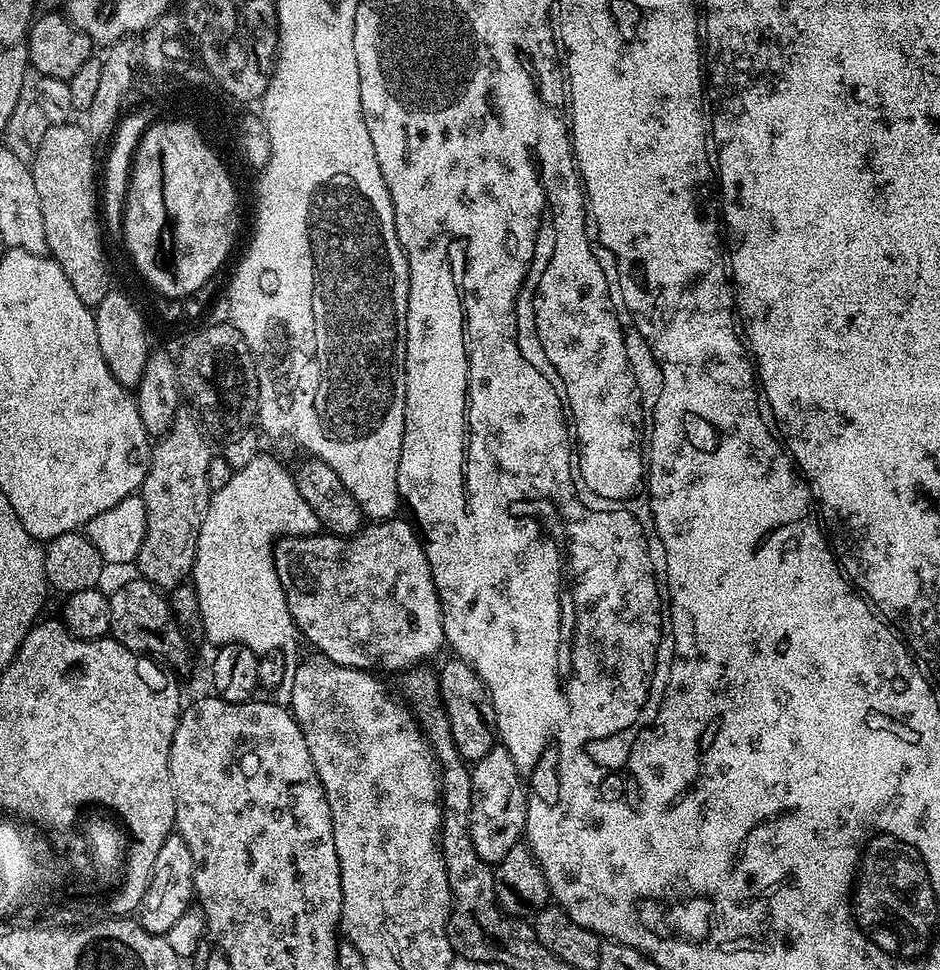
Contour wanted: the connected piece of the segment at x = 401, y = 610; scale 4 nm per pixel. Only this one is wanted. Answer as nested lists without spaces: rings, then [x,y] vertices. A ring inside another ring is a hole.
[[[393,518],[369,523],[367,527],[351,538],[331,534],[317,534],[310,536],[281,536],[277,539],[272,550],[272,557],[274,558],[274,566],[278,570],[278,578],[282,582],[282,590],[288,599],[292,621],[295,622],[299,635],[304,640],[305,638],[308,639],[316,647],[313,649],[319,655],[330,658],[347,668],[376,670],[376,667],[381,664],[388,672],[401,671],[400,673],[403,673],[405,670],[411,670],[428,662],[424,660],[430,659],[439,650],[440,644],[442,648],[445,643],[444,611],[440,609],[440,595],[437,594],[434,586],[434,578],[430,570],[430,562],[424,553],[424,545],[417,529],[407,519],[405,519],[406,521],[400,519]]]

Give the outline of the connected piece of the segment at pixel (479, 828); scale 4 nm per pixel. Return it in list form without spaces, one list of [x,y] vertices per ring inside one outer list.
[[[497,746],[486,754],[486,758],[475,761],[470,768],[472,774],[472,809],[470,818],[470,838],[474,842],[474,850],[485,862],[495,865],[515,844],[521,843],[526,826],[526,810],[528,809],[528,790],[524,780],[520,776],[518,766],[514,766],[514,758],[502,746]]]

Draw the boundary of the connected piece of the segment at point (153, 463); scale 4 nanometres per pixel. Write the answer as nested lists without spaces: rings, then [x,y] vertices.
[[[182,406],[176,412],[174,422],[166,435],[153,443],[148,458],[148,473],[142,485],[142,495],[146,506],[146,538],[142,538],[142,550],[138,550],[135,567],[140,567],[139,575],[149,580],[155,588],[171,590],[185,583],[191,577],[196,561],[198,534],[204,521],[210,491],[207,486],[207,471],[214,449],[204,437],[205,425],[195,408]]]

